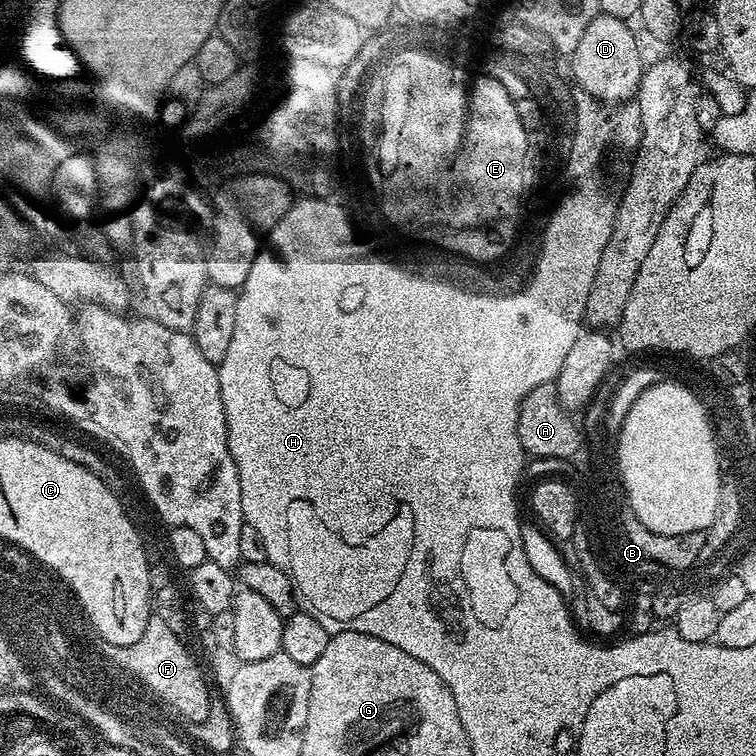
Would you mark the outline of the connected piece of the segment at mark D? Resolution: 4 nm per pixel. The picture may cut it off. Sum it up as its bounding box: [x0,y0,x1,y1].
[572,15,646,106]

